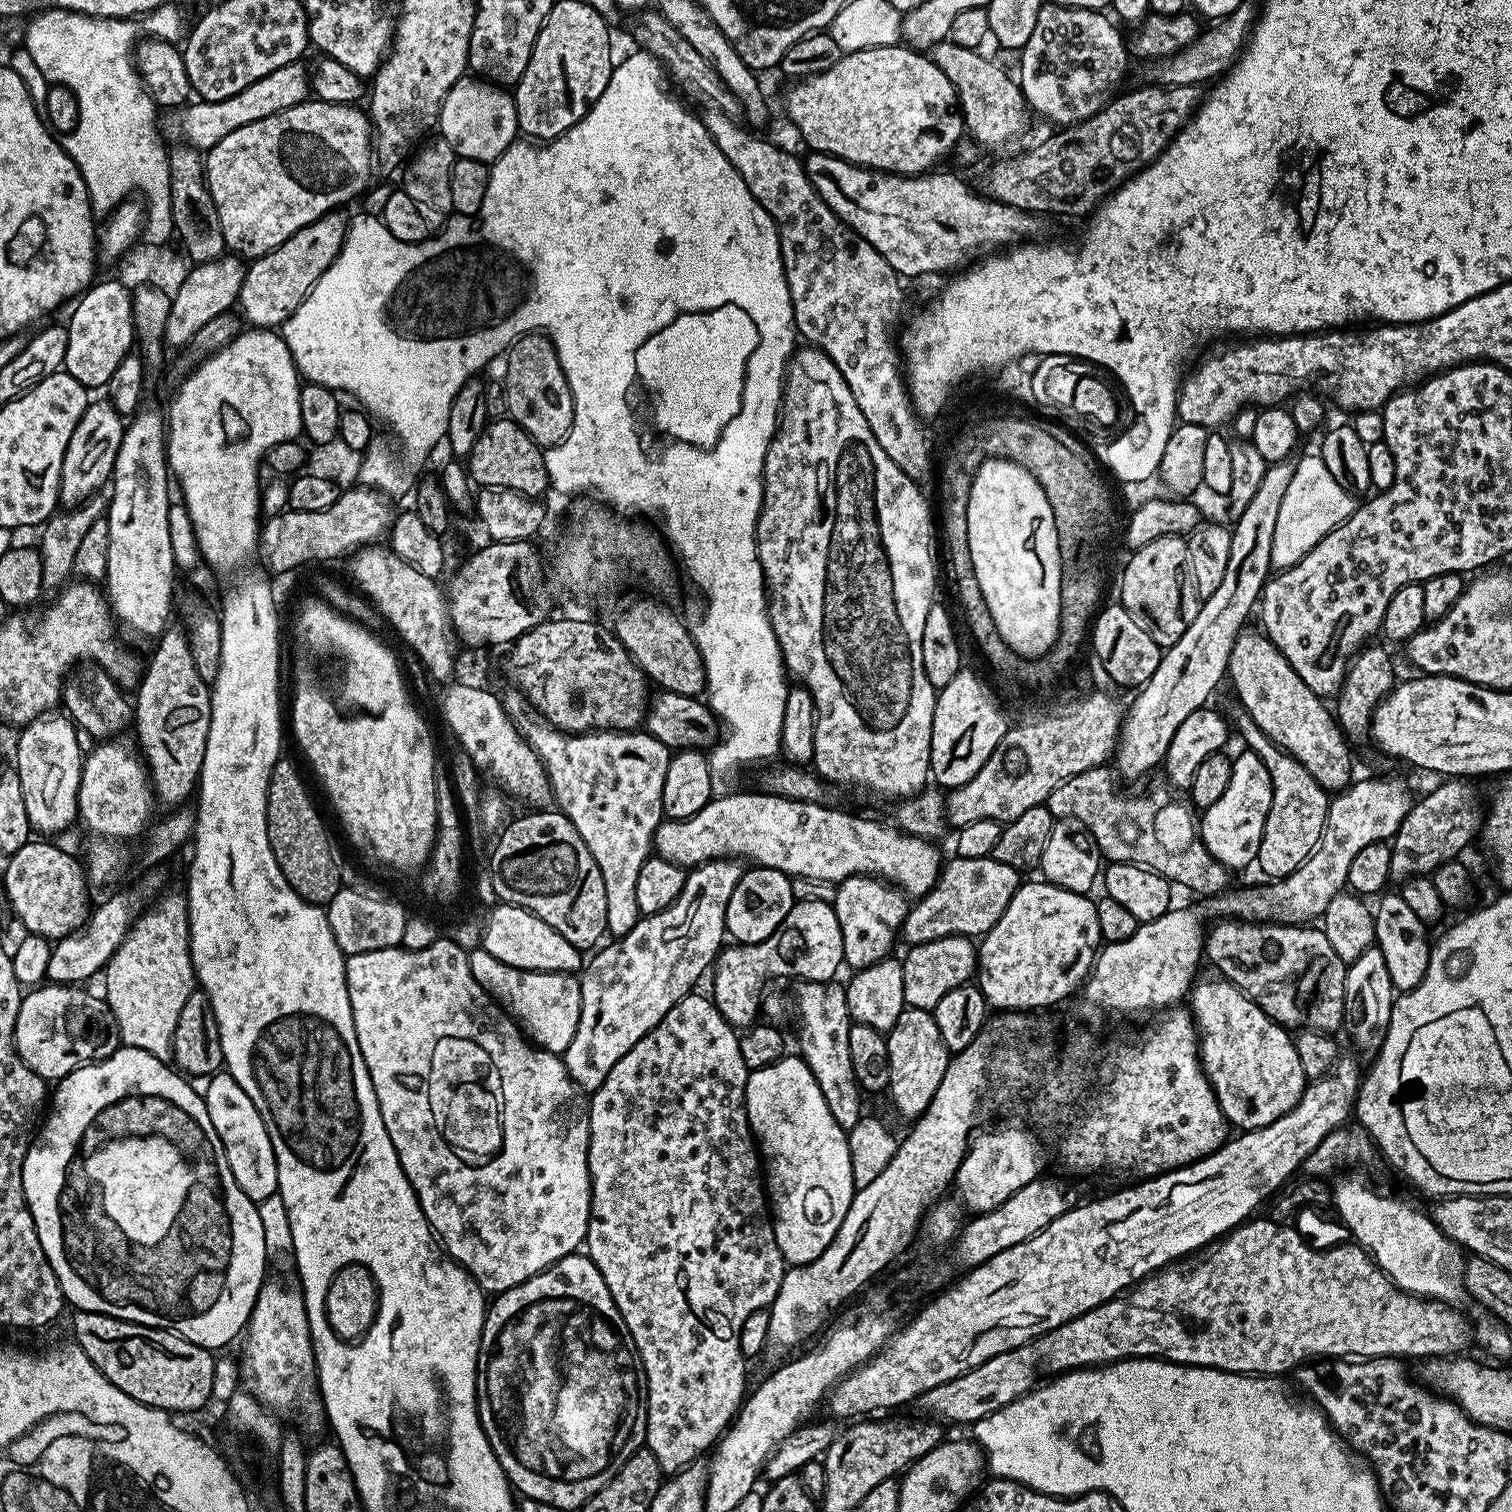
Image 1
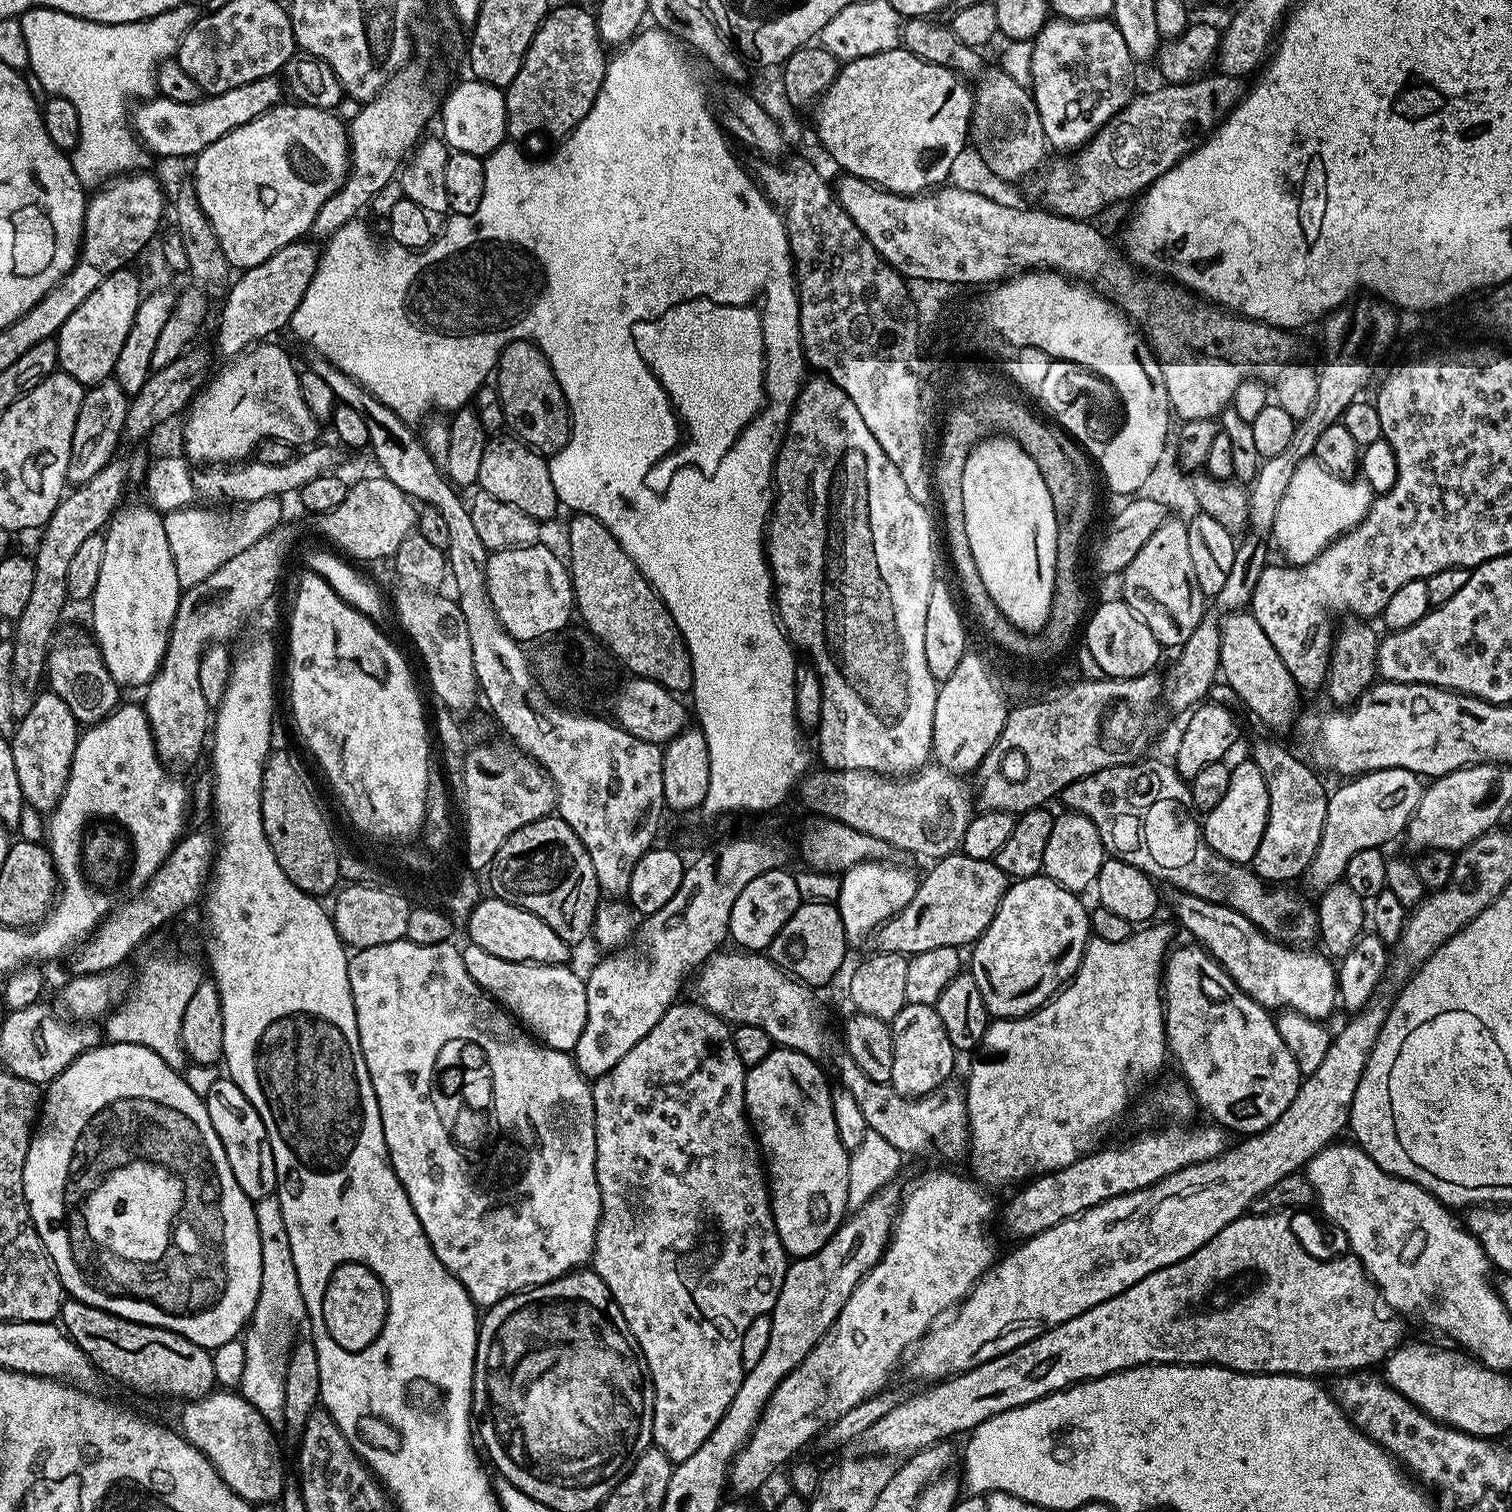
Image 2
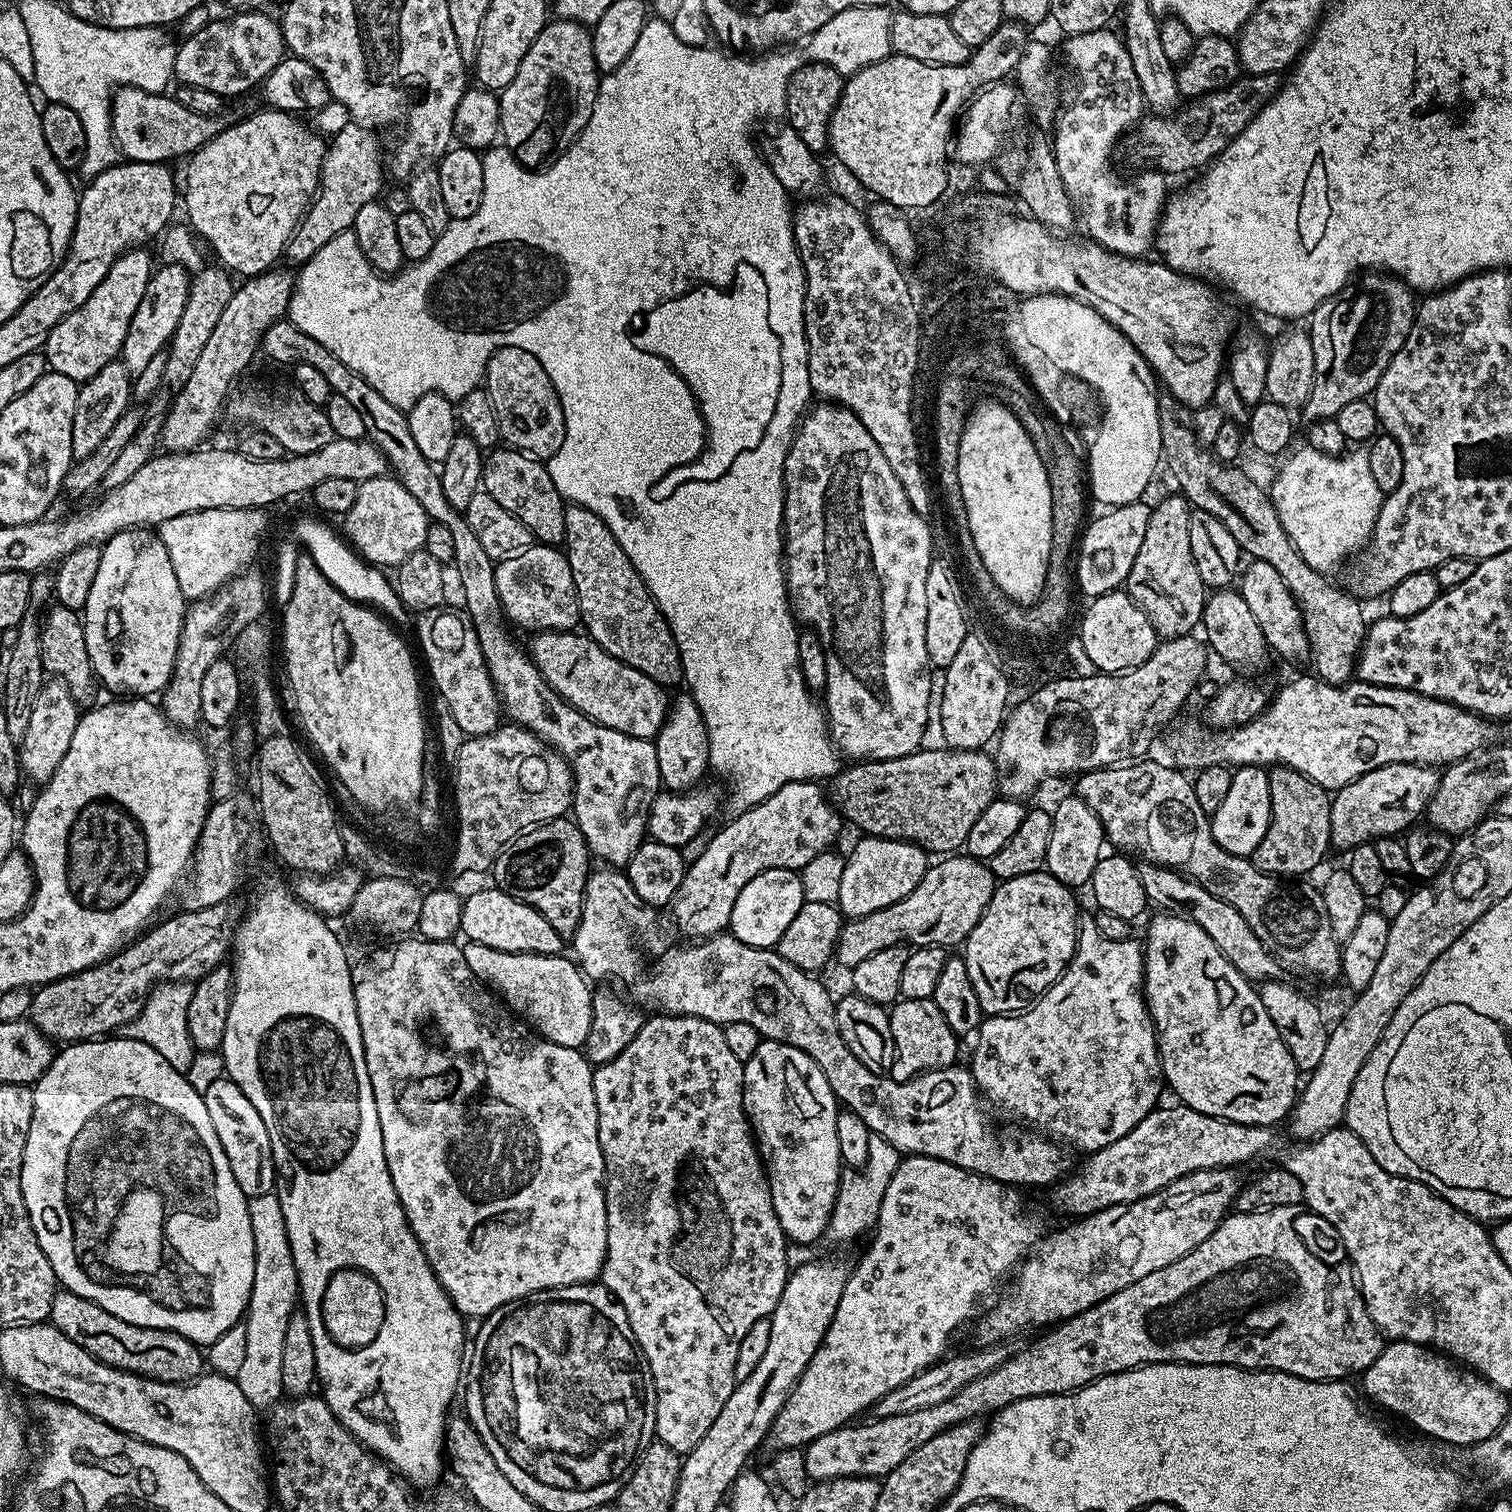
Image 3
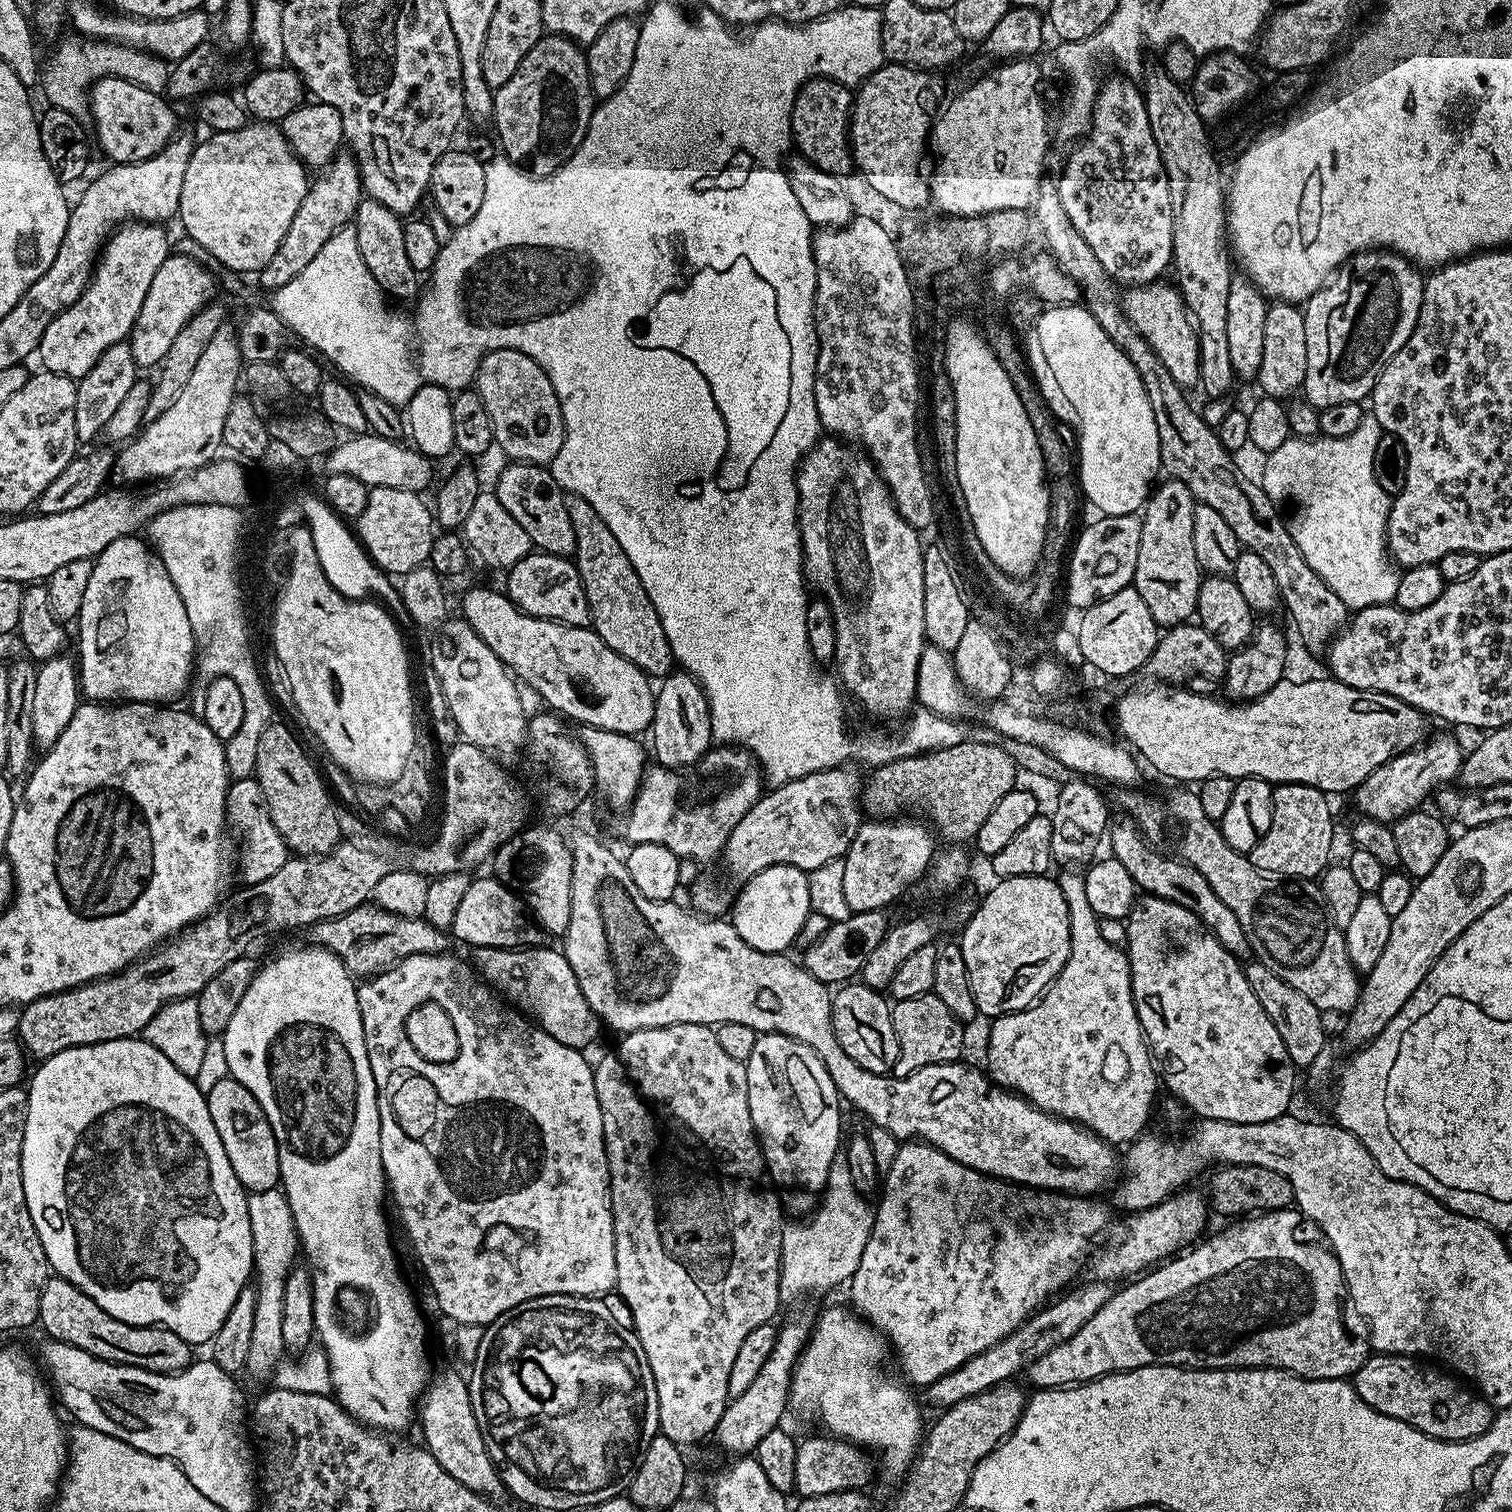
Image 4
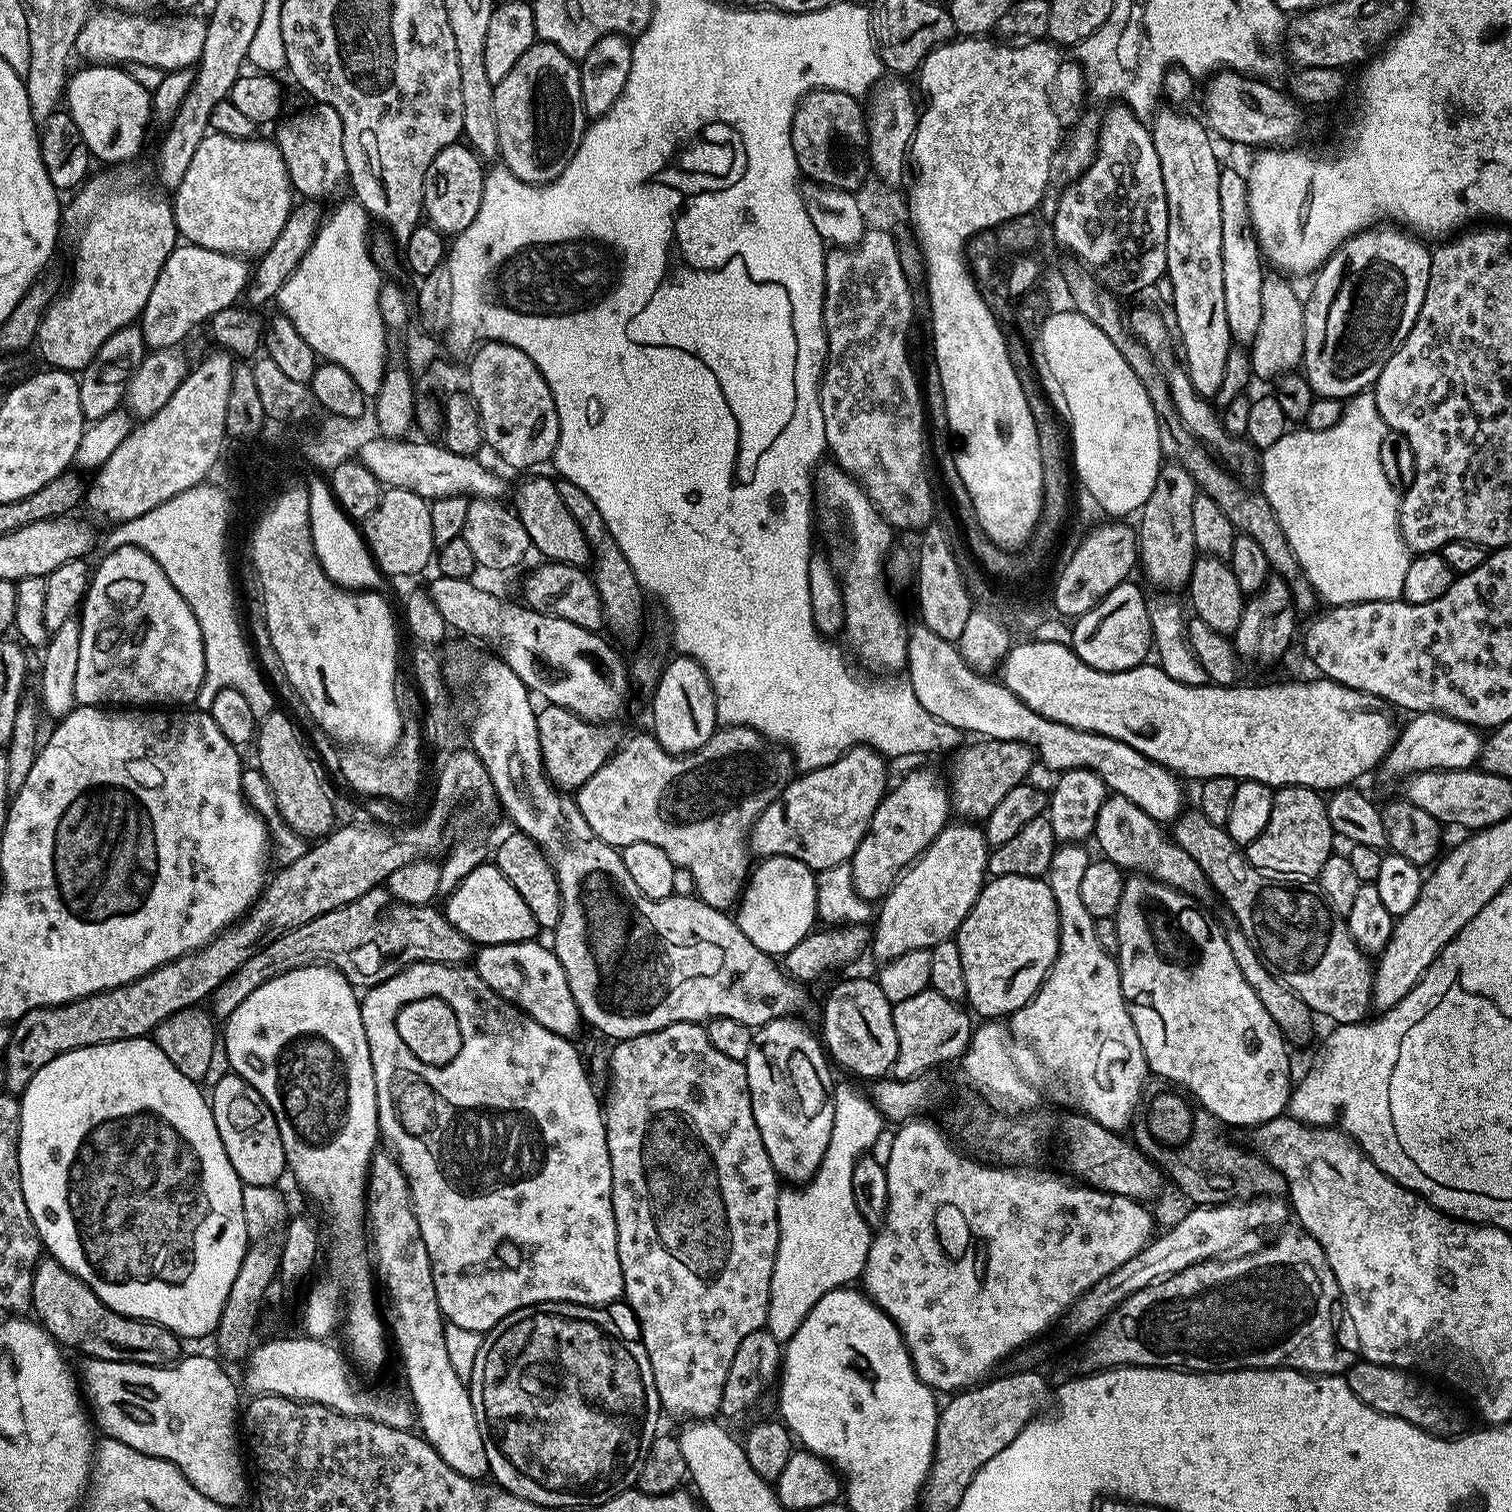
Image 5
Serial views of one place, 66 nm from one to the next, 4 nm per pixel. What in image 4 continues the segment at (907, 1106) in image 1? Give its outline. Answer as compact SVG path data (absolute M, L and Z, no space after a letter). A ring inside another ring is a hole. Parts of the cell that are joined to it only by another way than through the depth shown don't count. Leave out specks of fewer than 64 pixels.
M929 994L897 1000L892 1004L892 1021L900 1053L898 1062L894 1062L891 1075L906 1078L914 1074L914 1070L922 1070L922 1066L955 1064L961 1059L965 1025L958 1018L954 1018L950 1010L946 1010L942 998Z

